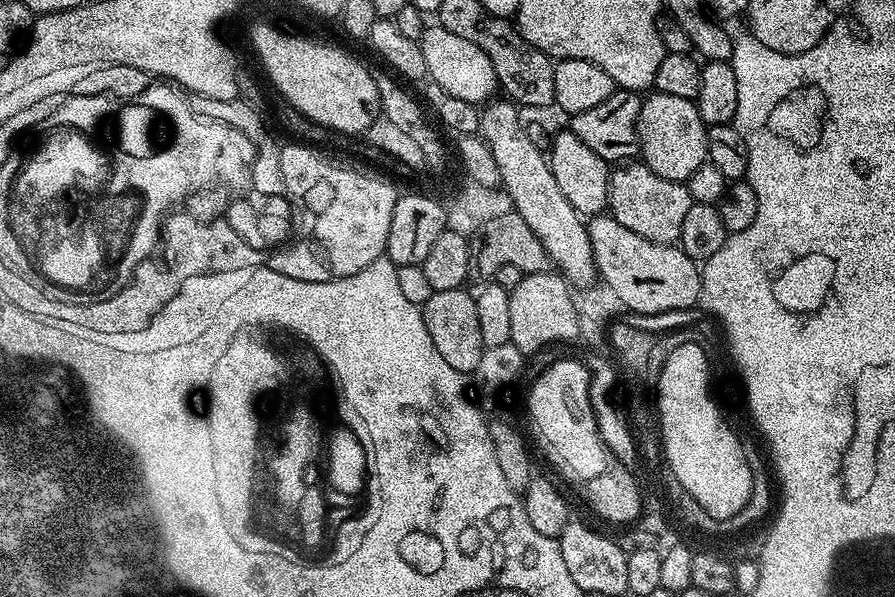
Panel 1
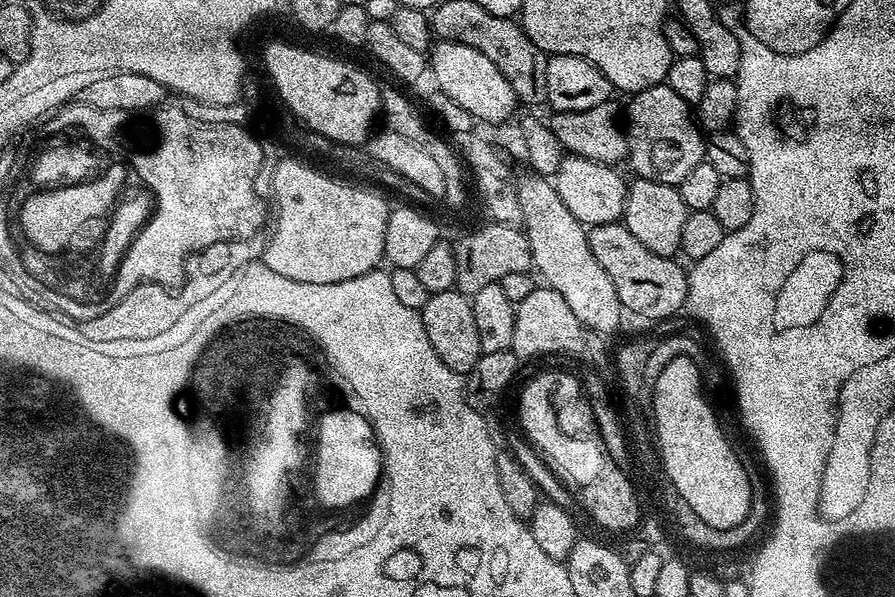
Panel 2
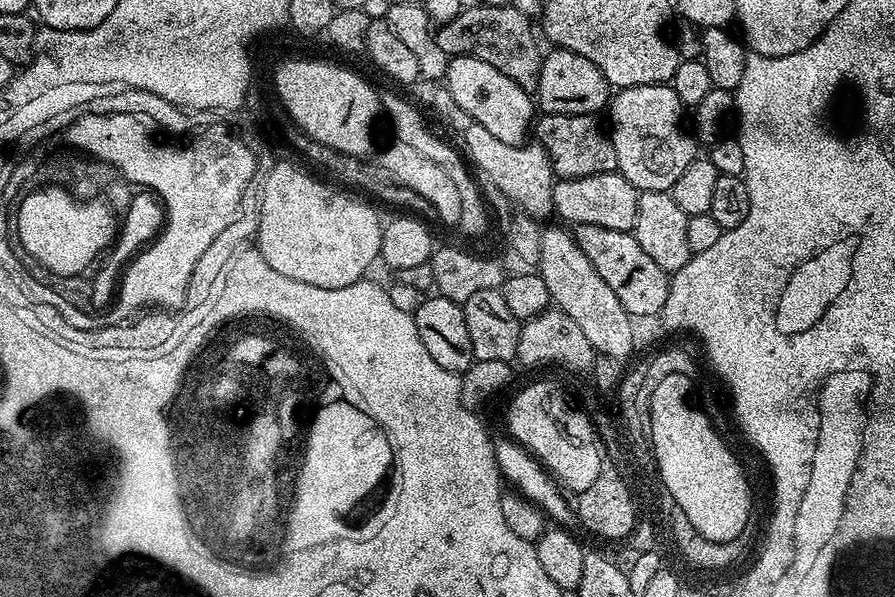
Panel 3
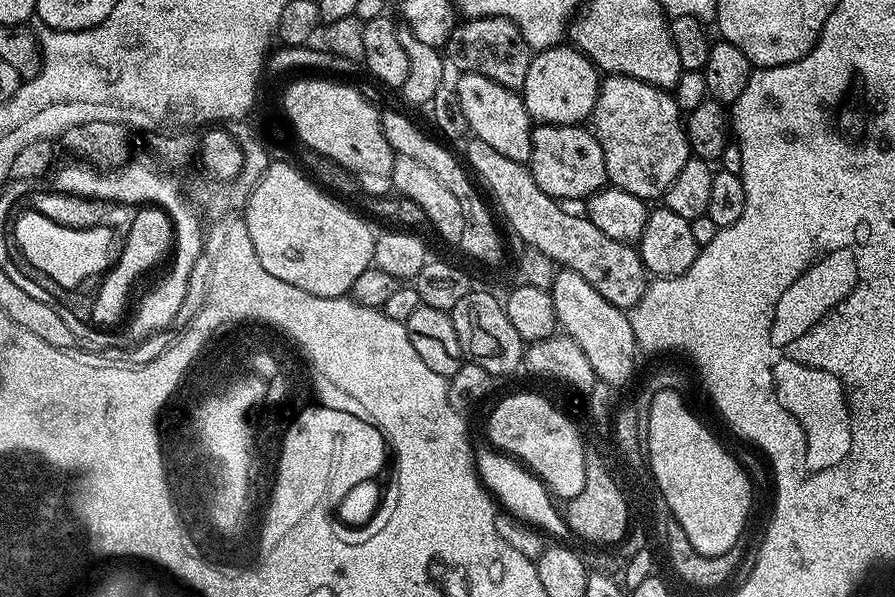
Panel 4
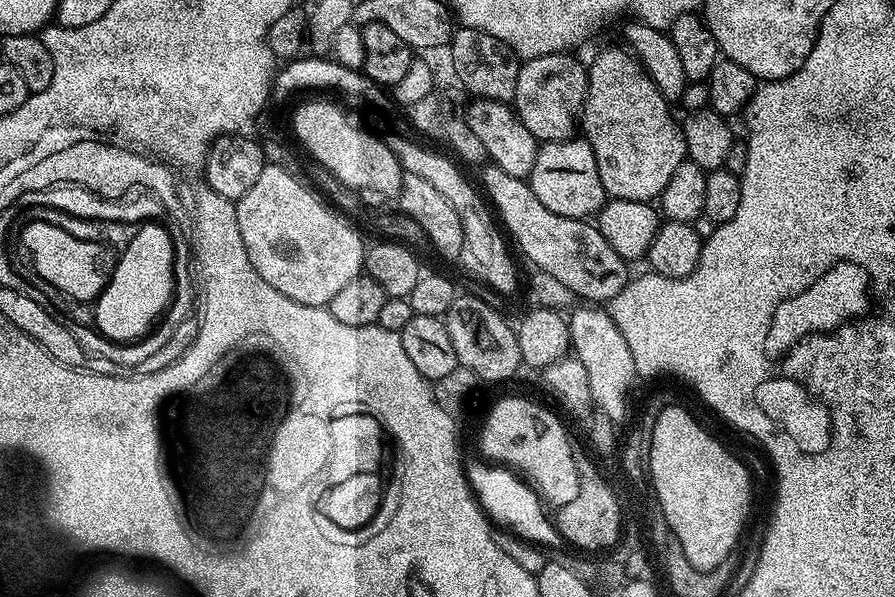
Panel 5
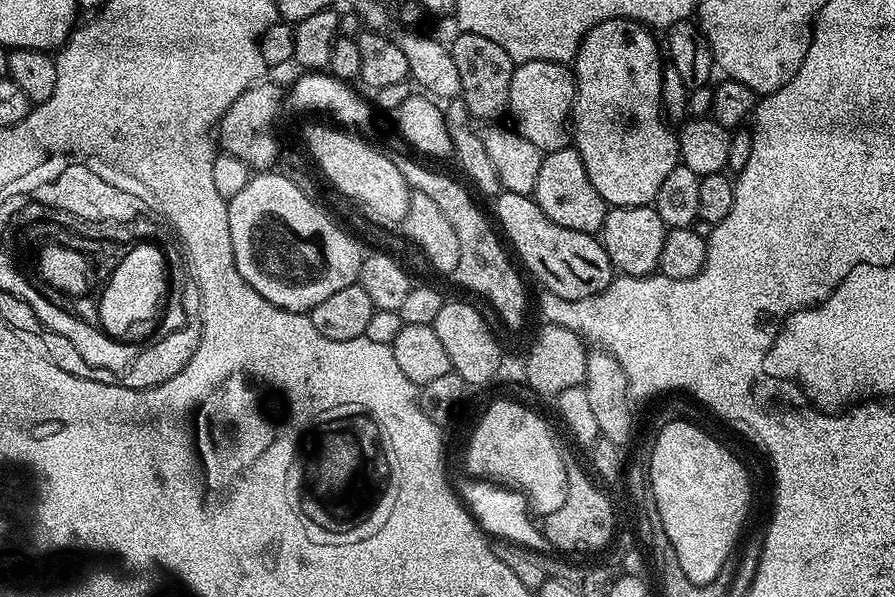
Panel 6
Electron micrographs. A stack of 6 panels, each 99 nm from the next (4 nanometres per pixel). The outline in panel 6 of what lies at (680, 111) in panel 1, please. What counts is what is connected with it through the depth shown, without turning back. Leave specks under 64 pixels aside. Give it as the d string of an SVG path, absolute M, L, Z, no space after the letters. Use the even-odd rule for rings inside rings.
M607 20L595 24L576 51L574 75L576 78L576 102L572 106L570 132L574 137L574 147L579 152L594 182L594 190L611 207L651 205L666 174L674 170L680 158L680 142L675 131L671 132L669 121L661 104L662 82L665 65L662 60L662 48L656 45L645 25L639 20Z

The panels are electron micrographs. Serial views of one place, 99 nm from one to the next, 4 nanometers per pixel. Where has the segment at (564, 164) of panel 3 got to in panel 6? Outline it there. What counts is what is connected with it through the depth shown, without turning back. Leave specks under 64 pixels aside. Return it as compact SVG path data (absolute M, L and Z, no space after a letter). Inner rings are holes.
M572 146L545 155L542 170L538 170L538 186L534 199L540 211L546 214L546 218L558 222L558 226L593 234L603 229L610 207L602 198L602 194L594 190L594 182L590 182L590 174L586 174L586 166L579 152Z

